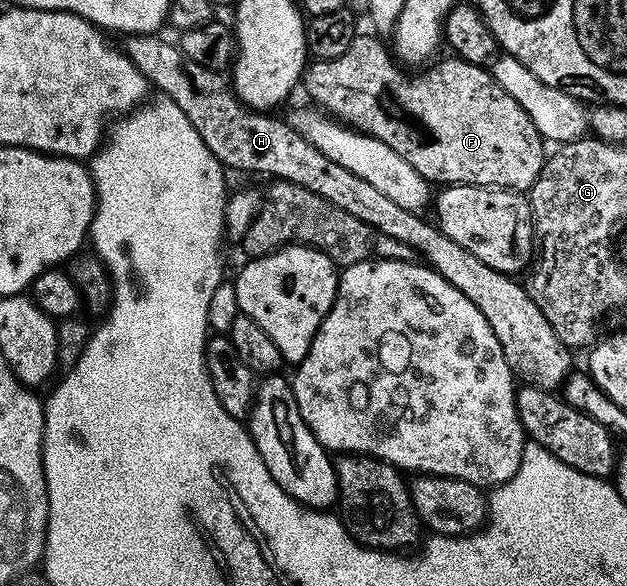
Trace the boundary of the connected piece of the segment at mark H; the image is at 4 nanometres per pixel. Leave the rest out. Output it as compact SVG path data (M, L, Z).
M132 33L124 36L121 42L123 54L133 63L133 67L137 67L137 71L141 71L148 83L159 88L162 96L168 97L177 103L177 107L181 107L181 111L185 111L185 119L193 124L221 165L269 175L270 178L305 187L349 215L356 216L361 222L369 223L385 235L397 239L397 243L405 243L405 247L409 247L416 258L422 259L449 283L453 283L453 287L457 287L457 291L461 291L461 295L465 295L465 299L469 299L469 303L473 303L473 307L485 315L489 327L493 327L493 335L497 335L497 343L501 343L505 363L509 363L512 375L522 384L555 391L570 377L573 372L572 350L561 343L561 339L557 339L557 331L553 331L541 307L533 303L530 292L524 286L522 289L514 276L489 267L489 263L481 263L473 251L465 251L461 243L449 239L436 224L430 220L427 222L416 210L397 207L397 203L382 195L368 181L347 171L317 150L286 120L248 109L235 96L228 78L222 72L193 63L174 40L166 41L159 36L163 35Z

